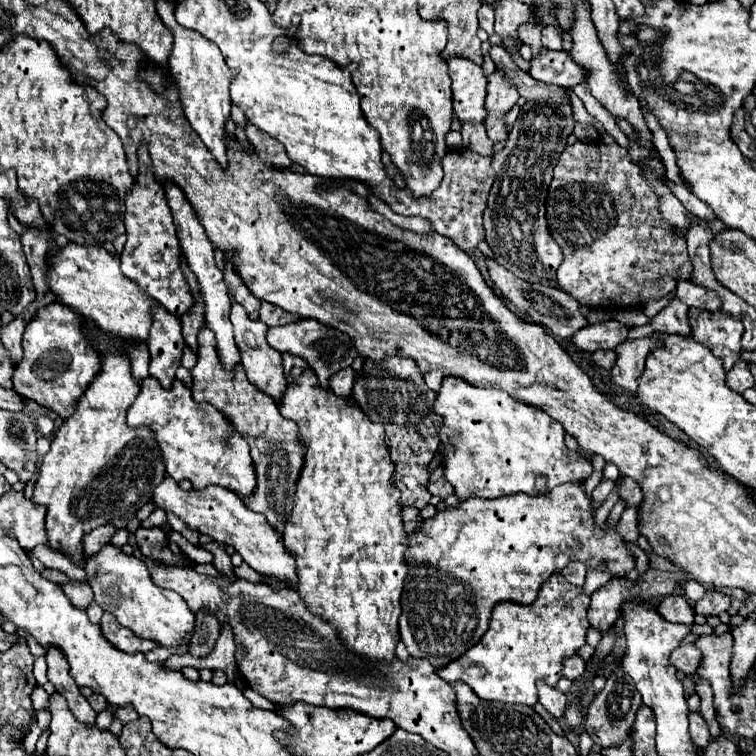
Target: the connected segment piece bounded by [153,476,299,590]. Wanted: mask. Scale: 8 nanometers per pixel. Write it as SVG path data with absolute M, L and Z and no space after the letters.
M167 476L165 482L155 488L153 500L157 508L165 512L173 510L179 518L183 518L183 522L187 522L187 526L199 530L201 534L211 536L215 542L233 546L243 556L243 560L261 576L275 578L279 582L285 582L287 588L297 590L299 578L295 570L297 568L295 556L285 548L281 534L273 530L273 526L269 526L265 516L259 512L247 510L247 506L241 502L241 498L237 498L237 494L223 490L221 486L207 486L203 492L195 492L195 490L185 492L179 488L179 484L171 476Z

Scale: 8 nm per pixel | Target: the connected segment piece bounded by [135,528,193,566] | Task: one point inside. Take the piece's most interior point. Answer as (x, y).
(152, 542)

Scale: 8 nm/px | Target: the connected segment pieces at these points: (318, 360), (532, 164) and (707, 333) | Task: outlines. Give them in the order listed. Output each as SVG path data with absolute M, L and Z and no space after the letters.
M299 320L299 322L291 322L291 324L283 324L283 326L277 326L277 328L269 328L267 332L267 342L279 350L279 352L291 352L299 358L303 358L317 374L317 378L321 380L321 386L327 388L329 386L329 378L337 372L337 370L343 370L343 368L349 368L353 364L355 358L359 358L361 354L357 352L355 344L351 342L351 338L341 332L341 330L335 330L331 326L323 326L315 320Z
M527 102L509 132L505 148L493 154L497 180L485 210L485 240L493 250L493 258L529 284L559 288L555 272L563 262L563 252L547 228L545 198L553 180L553 168L573 128L571 102Z
M689 308L689 324L693 330L693 340L703 342L717 358L723 360L725 370L739 360L743 324L737 316L717 314L717 318L709 310Z

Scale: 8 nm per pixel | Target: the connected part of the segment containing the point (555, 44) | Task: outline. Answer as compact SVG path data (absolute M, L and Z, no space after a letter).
M549 25L542 29L542 44L543 47L553 51L563 49L562 39L556 27Z

